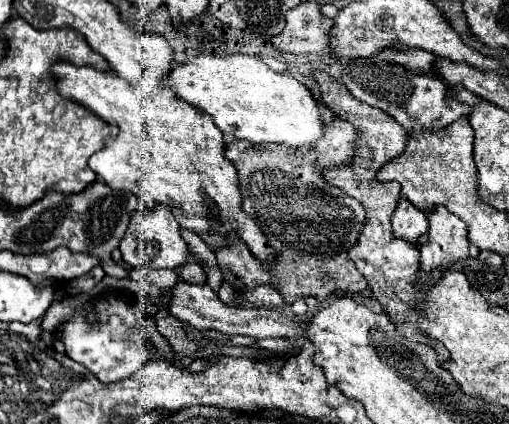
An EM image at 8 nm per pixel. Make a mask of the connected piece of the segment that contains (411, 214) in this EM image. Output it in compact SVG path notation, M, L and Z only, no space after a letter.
M401 197L397 209L395 209L393 217L391 217L391 225L393 225L395 237L417 243L417 237L427 233L429 221L427 221L427 215L421 209L413 207L411 201Z

